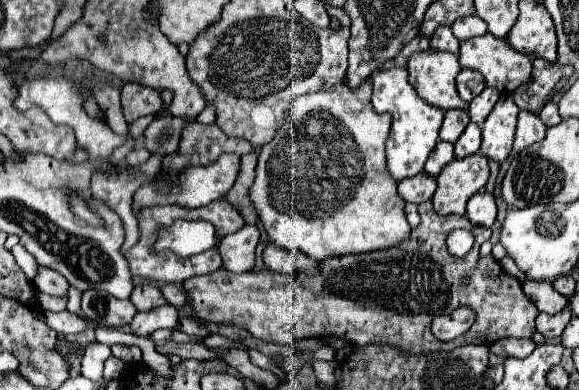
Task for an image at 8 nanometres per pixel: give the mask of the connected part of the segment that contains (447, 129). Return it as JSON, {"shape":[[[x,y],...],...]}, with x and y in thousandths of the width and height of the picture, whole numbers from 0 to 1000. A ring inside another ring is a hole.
{"shape":[[[781,279],[767,290],[767,315],[760,331],[760,362],[774,362],[774,367],[788,367],[788,356],[798,346],[798,336],[805,331],[805,321],[812,315],[812,300],[805,285],[798,279]]]}

